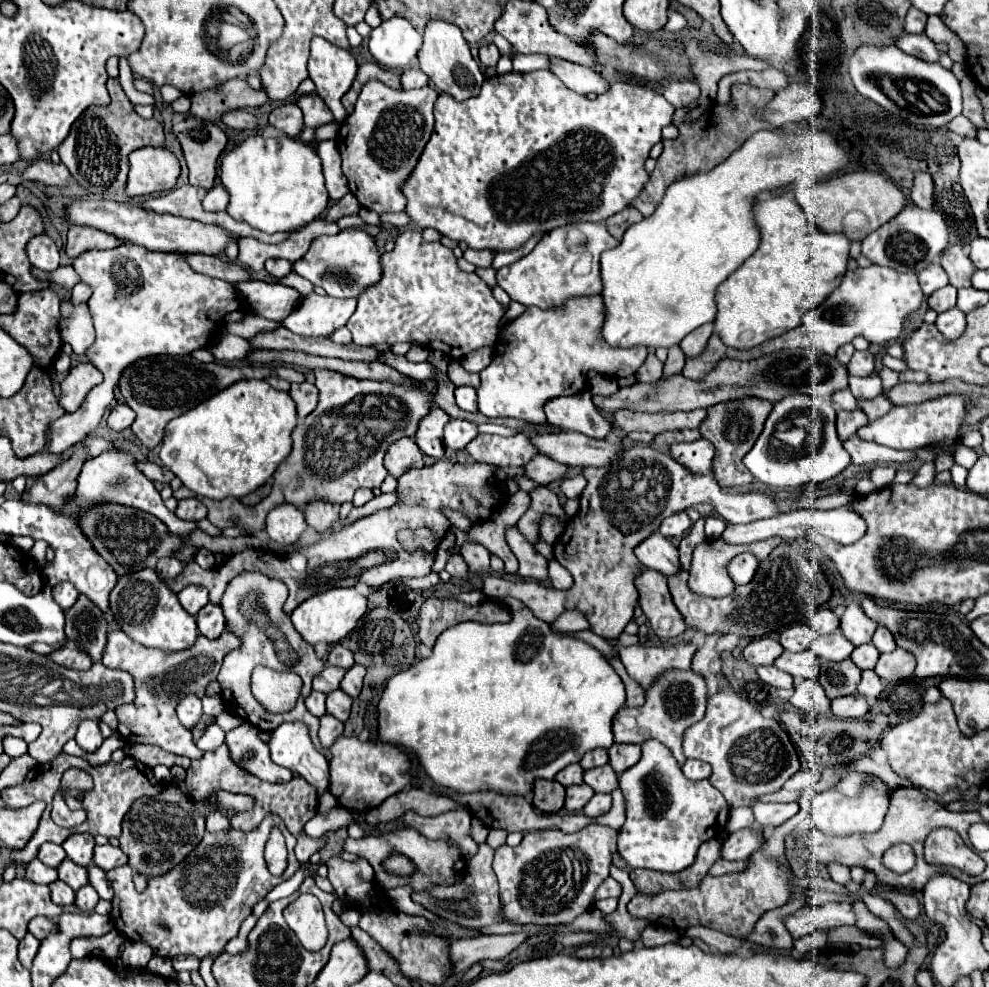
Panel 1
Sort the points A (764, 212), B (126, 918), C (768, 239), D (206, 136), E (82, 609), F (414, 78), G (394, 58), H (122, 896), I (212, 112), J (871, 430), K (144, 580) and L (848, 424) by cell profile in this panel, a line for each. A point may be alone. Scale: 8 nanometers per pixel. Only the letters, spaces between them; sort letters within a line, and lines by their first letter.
A C
B H
D
E
F
G
I
J
K
L

